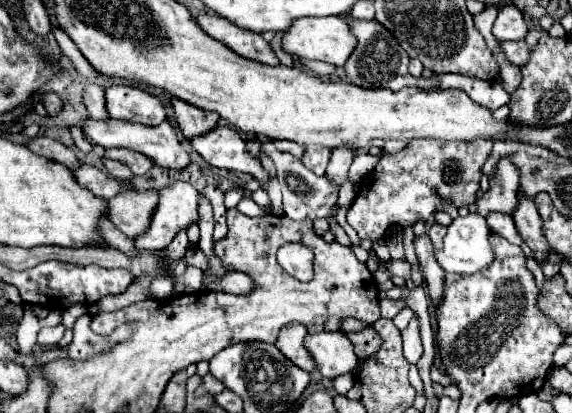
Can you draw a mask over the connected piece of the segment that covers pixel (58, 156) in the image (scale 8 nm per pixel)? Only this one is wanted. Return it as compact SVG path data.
M36 136L36 138L28 140L28 148L30 148L34 154L38 154L38 156L56 160L56 162L60 162L60 164L64 164L64 166L70 166L70 168L74 168L74 166L80 164L78 156L76 156L68 146L52 140L52 138L46 138L46 136Z

